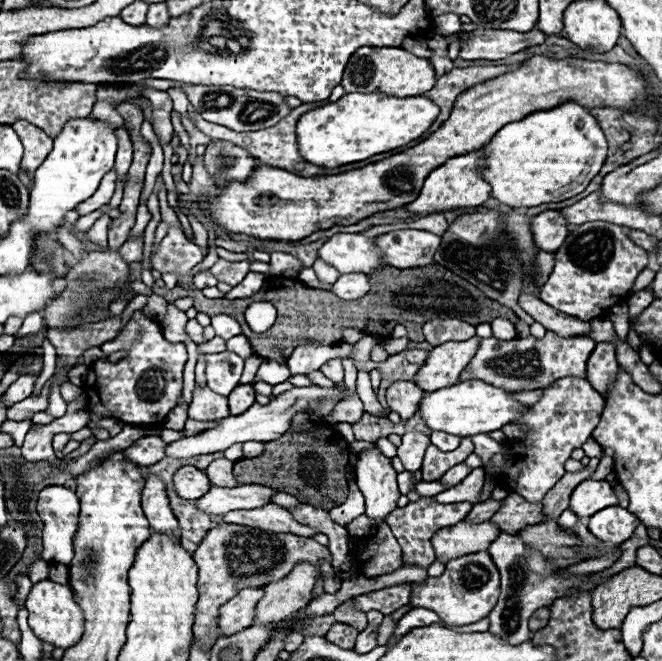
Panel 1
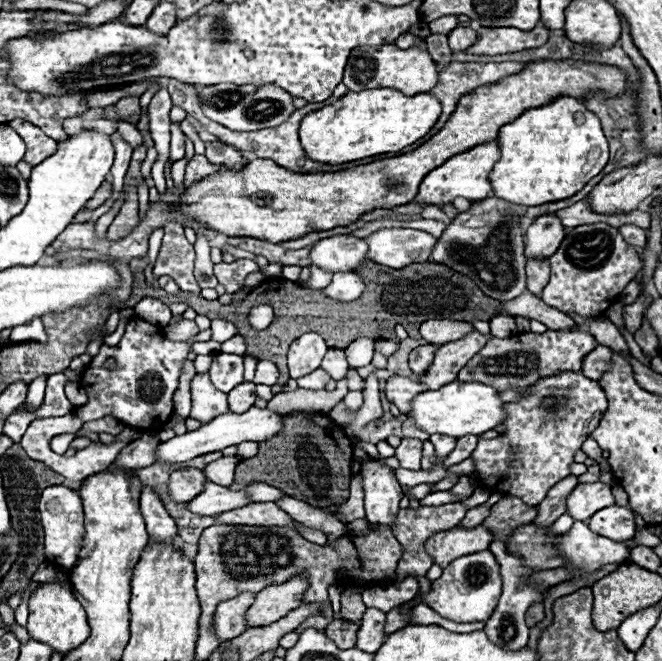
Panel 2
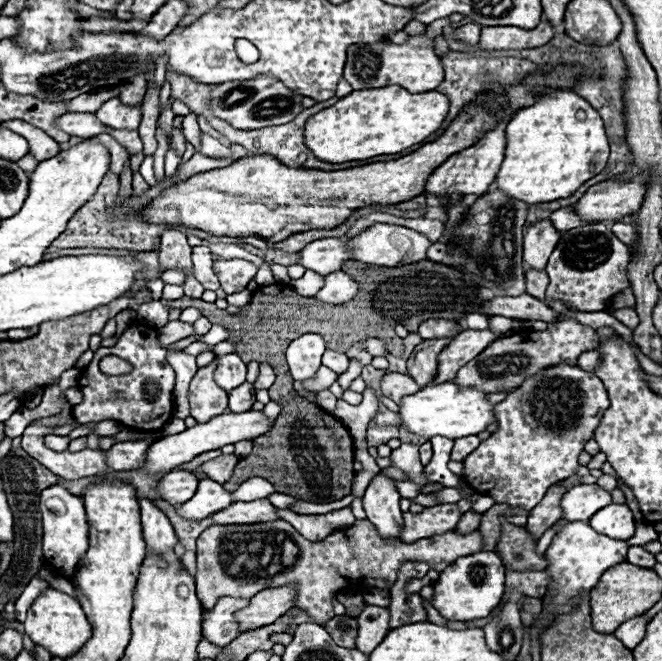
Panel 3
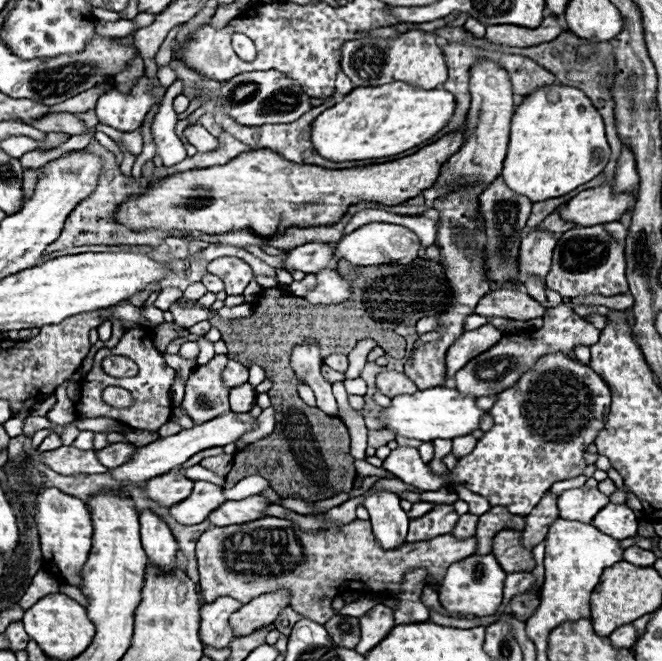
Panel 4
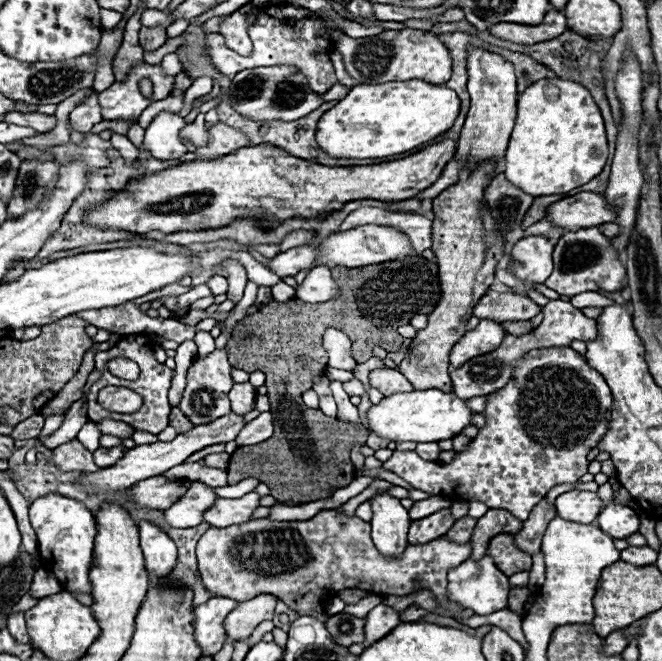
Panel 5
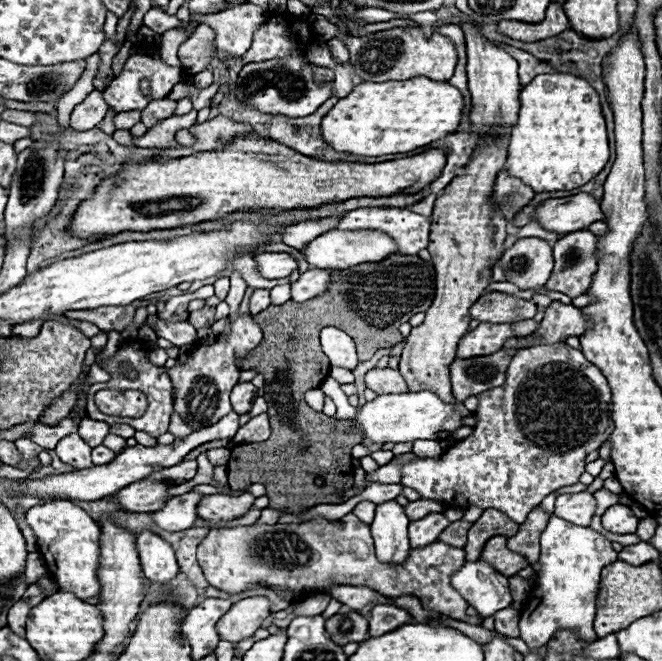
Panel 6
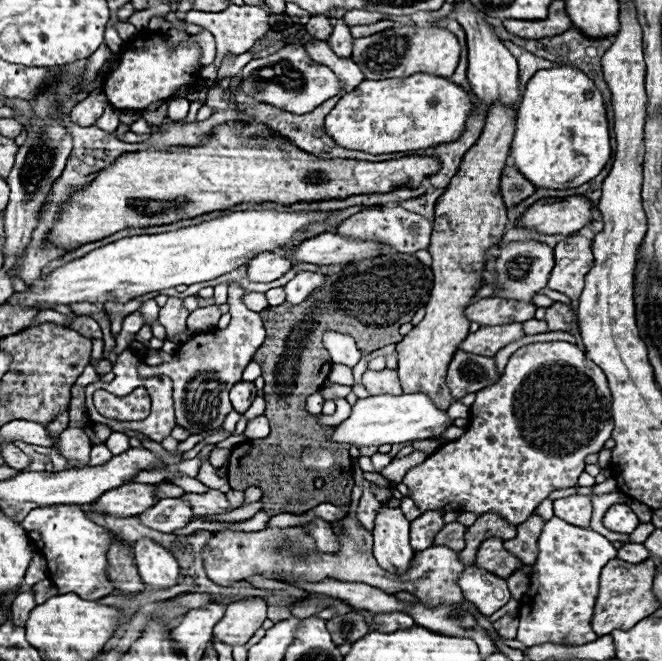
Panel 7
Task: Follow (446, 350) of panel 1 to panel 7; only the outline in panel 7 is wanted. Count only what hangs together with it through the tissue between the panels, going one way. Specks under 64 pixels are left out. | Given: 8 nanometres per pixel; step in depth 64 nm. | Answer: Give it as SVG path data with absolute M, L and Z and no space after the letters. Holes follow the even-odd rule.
M518 322L502 324L502 326L480 326L474 334L468 334L460 342L460 350L480 356L496 356L500 348L522 336L524 336L522 324Z

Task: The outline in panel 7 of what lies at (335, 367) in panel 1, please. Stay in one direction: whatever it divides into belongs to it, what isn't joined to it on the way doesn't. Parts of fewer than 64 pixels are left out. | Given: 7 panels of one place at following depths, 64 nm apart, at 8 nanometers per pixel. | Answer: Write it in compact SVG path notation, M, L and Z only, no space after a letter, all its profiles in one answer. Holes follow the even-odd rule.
M324 332L324 346L332 358L334 364L344 364L354 368L360 360L360 352L358 346L354 342L352 336L348 334L340 334L340 332Z

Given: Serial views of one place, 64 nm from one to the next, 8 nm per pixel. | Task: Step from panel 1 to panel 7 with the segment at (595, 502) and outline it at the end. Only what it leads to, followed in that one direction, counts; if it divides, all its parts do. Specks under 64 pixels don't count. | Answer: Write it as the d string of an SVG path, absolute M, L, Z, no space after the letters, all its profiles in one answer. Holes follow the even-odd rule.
M574 494L568 498L558 498L554 502L554 516L566 520L568 524L588 528L592 514L592 500L584 494Z

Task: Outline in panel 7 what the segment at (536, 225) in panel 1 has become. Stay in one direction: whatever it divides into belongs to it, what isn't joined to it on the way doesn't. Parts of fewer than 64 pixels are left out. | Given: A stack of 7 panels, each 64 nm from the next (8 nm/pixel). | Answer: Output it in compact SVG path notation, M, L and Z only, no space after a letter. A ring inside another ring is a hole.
M512 242L500 248L500 256L496 262L496 272L498 272L496 284L502 288L496 288L494 294L500 294L502 298L528 302L538 290L542 290L548 284L552 266L554 266L554 254L550 246L544 246L542 242Z

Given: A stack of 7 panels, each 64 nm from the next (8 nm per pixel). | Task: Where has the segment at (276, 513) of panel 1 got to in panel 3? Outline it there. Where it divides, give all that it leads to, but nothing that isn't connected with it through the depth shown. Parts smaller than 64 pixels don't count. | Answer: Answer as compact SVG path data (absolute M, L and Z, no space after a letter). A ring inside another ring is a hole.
M254 500L254 502L234 502L228 510L220 510L214 514L214 524L260 524L260 522L274 522L280 520L276 508L268 500Z

